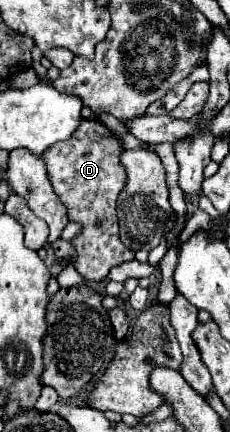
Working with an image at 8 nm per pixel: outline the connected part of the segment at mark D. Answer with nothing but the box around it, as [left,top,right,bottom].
[41,120,135,280]

